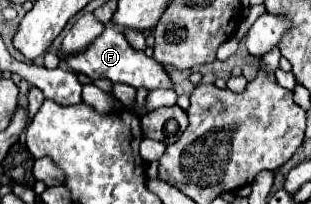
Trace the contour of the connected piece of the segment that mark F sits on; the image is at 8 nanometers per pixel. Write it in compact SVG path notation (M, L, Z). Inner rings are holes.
M106 26L106 30L102 32L102 36L98 36L98 40L94 40L90 46L84 48L84 52L76 52L76 54L60 54L58 56L60 62L64 62L72 72L76 74L86 74L90 80L98 80L98 78L108 78L110 82L120 82L120 84L128 84L134 88L172 88L172 82L168 78L168 74L164 72L162 64L158 64L154 58L148 58L144 52L134 50L128 40L124 38L124 34L120 30L116 30L114 26Z

